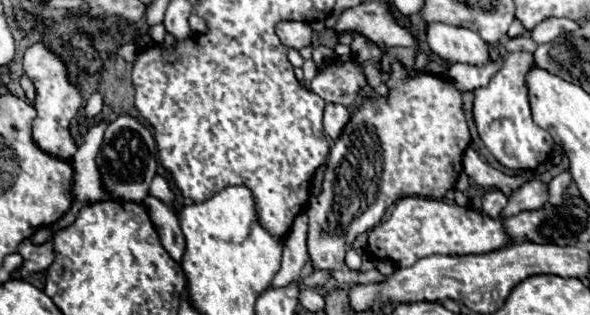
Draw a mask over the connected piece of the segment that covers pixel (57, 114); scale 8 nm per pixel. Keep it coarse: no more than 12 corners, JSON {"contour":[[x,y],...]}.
{"contour":[[42,43],[24,53],[38,115],[32,137],[44,153],[70,161],[68,127],[82,109],[66,65]]}

